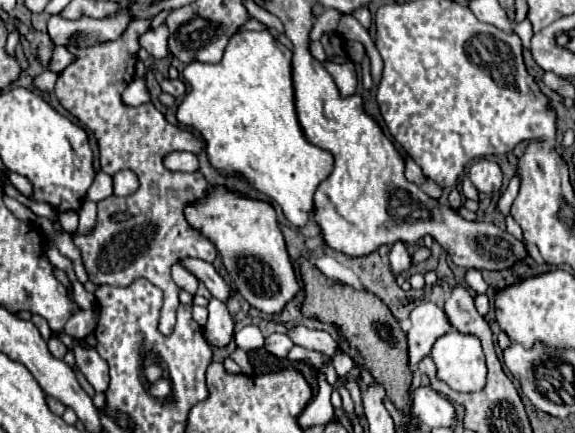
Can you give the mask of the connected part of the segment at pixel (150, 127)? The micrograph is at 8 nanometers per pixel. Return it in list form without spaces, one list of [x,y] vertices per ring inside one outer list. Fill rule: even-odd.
[[[149,21],[131,23],[129,31],[113,43],[103,43],[97,47],[69,47],[77,55],[77,61],[71,63],[55,83],[55,95],[59,103],[75,115],[87,129],[97,137],[101,151],[101,171],[115,175],[121,169],[131,169],[139,179],[139,189],[129,197],[111,195],[99,201],[99,223],[89,235],[73,233],[75,245],[83,253],[83,261],[89,273],[89,279],[95,285],[117,285],[133,283],[139,277],[149,279],[161,291],[165,291],[159,331],[171,335],[175,327],[175,313],[179,307],[179,287],[171,279],[171,265],[185,257],[197,257],[207,263],[215,261],[215,245],[193,229],[183,209],[203,199],[209,193],[209,183],[201,173],[173,173],[163,165],[163,157],[171,151],[205,151],[205,141],[191,133],[189,129],[171,125],[153,103],[139,107],[129,107],[121,101],[121,93],[131,83],[135,75],[137,51],[141,49],[139,37],[147,31]],[[115,213],[131,215],[127,221],[115,221]]]

